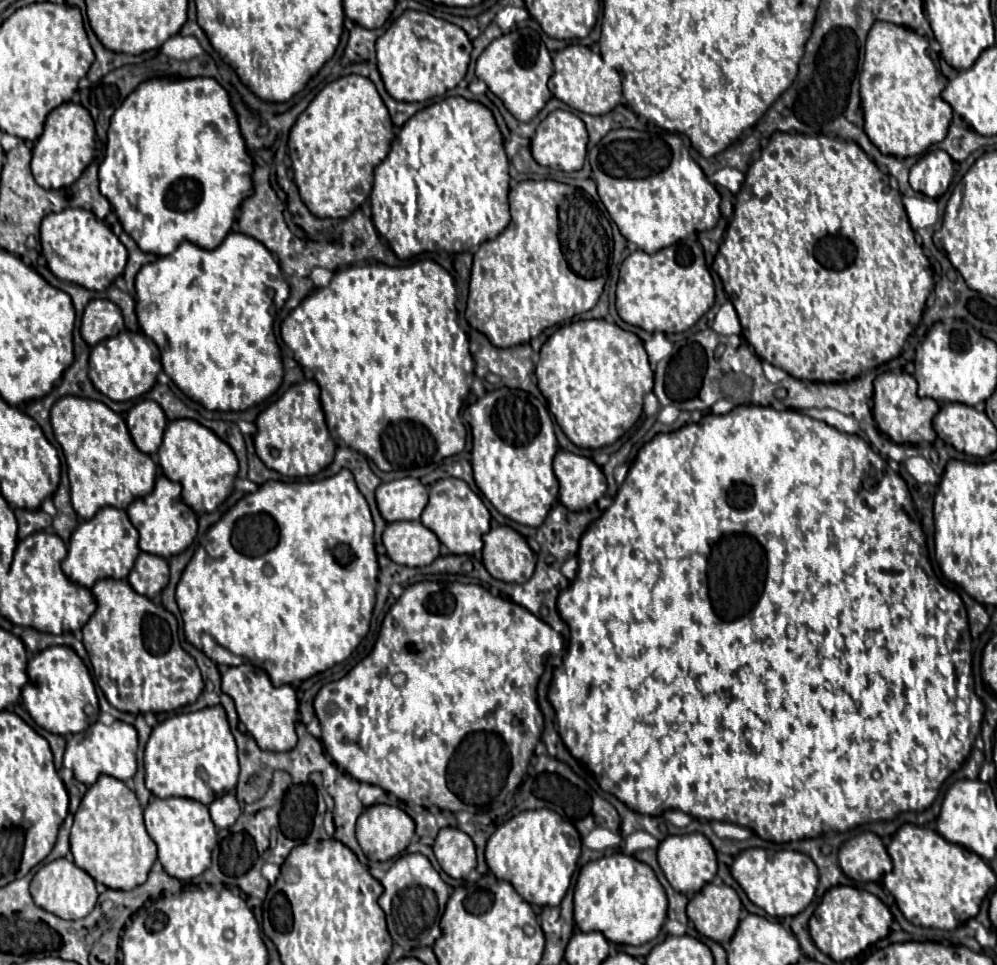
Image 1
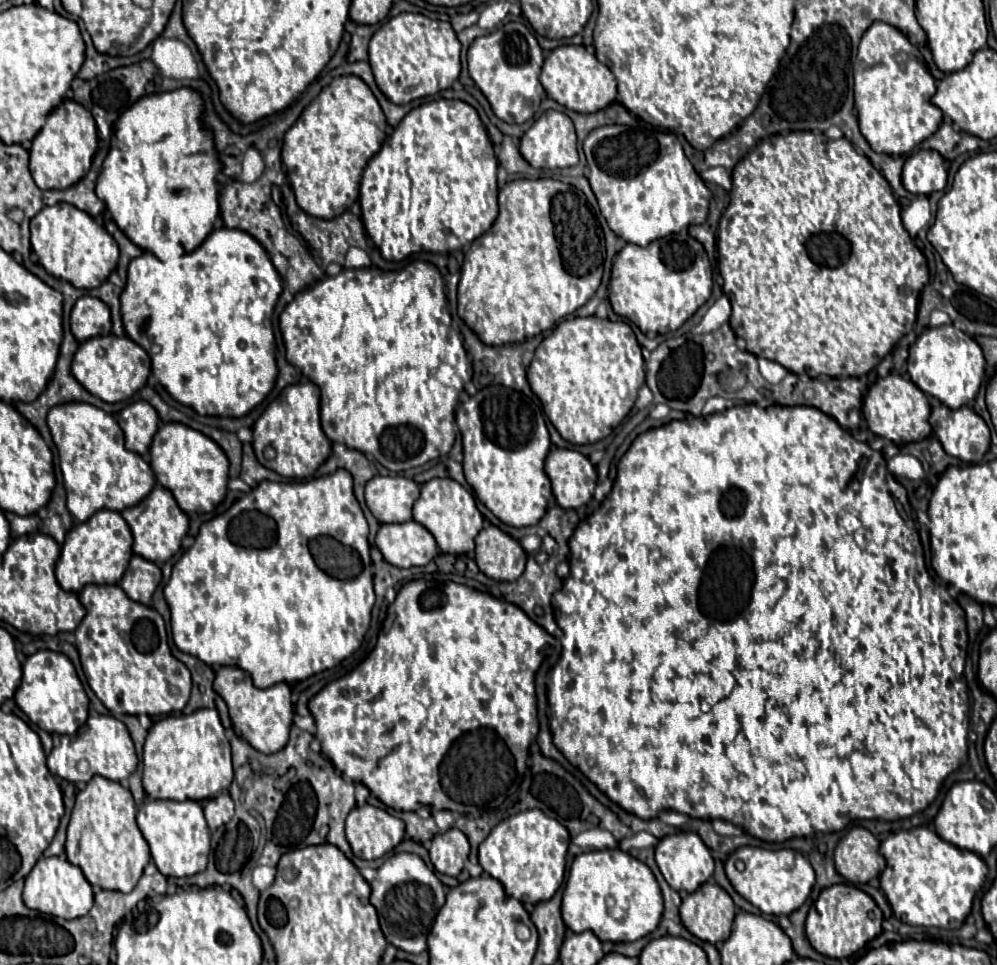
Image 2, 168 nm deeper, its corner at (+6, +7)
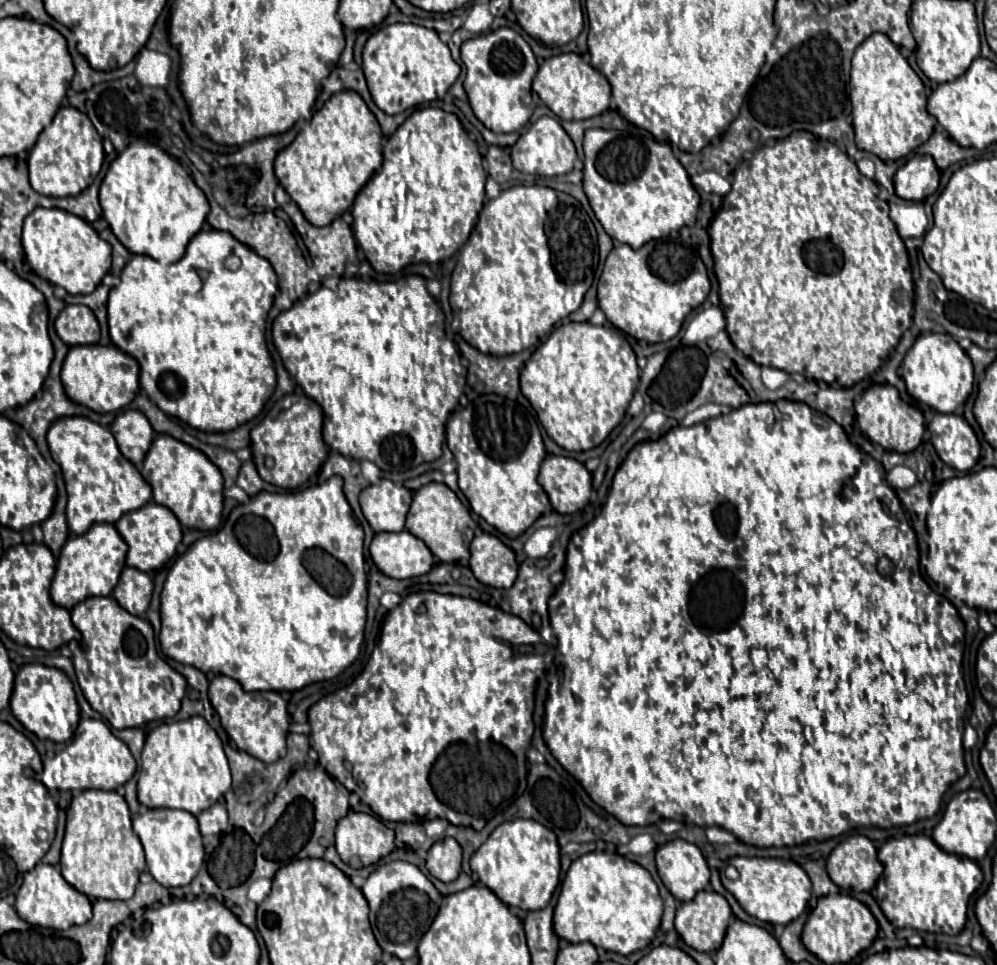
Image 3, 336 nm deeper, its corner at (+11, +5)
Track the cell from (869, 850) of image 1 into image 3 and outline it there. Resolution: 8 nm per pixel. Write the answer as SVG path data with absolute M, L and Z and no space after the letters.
M851 835L831 851L827 873L843 891L871 891L883 873L883 865L877 859L871 839Z

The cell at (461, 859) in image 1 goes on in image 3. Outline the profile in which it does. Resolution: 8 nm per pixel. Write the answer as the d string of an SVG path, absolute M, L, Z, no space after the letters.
M443 837L441 841L433 843L427 857L427 869L429 873L443 881L455 881L461 871L461 847L453 837Z

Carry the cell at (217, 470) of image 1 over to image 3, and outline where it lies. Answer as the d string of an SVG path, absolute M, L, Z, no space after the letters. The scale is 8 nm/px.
M159 435L145 457L141 475L153 489L153 501L171 509L181 525L199 531L213 531L219 527L223 511L223 477L201 451L169 435Z

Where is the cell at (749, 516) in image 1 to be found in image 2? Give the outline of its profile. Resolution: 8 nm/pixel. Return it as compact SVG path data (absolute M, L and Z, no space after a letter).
M736 405L722 413L690 417L682 421L670 421L662 427L650 429L638 435L626 455L618 463L618 477L610 495L604 499L598 511L594 511L588 519L584 519L574 535L570 537L570 575L564 579L560 591L554 593L552 607L558 631L554 637L562 645L562 653L548 679L548 705L550 705L550 729L554 735L554 745L564 753L564 757L578 767L602 793L606 793L614 803L618 803L628 813L640 819L652 819L662 809L672 809L678 813L686 813L698 819L724 819L730 821L750 835L768 841L780 843L792 837L806 837L812 831L840 831L846 821L852 819L884 819L896 821L902 817L910 817L922 809L926 809L934 797L938 795L940 783L958 769L968 759L968 727L970 727L970 701L968 701L968 685L964 679L964 659L968 647L966 635L966 619L962 607L948 593L946 587L938 585L924 563L922 543L918 537L914 511L910 505L906 489L886 469L886 459L880 451L874 451L868 443L854 439L846 429L838 425L836 419L824 415L816 407L784 407L772 405L762 409L758 405Z

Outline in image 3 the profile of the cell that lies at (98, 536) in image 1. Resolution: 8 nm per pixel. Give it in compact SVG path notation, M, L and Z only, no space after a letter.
M95 523L85 535L71 535L57 561L55 579L51 583L51 599L63 609L73 609L87 597L109 597L125 567L127 543L117 533L115 525Z

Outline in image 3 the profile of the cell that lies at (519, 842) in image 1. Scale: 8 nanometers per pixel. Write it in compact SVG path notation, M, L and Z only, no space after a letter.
M515 819L501 823L489 839L473 853L471 871L505 905L525 911L549 905L559 883L559 845L551 829L533 819Z

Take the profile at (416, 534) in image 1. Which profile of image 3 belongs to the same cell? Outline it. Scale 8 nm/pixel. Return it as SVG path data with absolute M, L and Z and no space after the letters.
M409 531L377 533L369 553L379 571L393 579L425 575L435 563L429 547Z

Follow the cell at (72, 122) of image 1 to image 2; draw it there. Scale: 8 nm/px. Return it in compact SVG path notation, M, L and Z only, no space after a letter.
M62 101L48 117L30 147L30 173L40 189L66 189L80 181L90 169L92 155L98 147L96 123L90 111L78 101Z

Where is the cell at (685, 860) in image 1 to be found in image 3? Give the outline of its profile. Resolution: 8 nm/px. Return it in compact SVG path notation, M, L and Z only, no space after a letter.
M683 839L657 849L657 869L663 885L679 901L691 901L697 891L709 887L709 867L699 847Z

